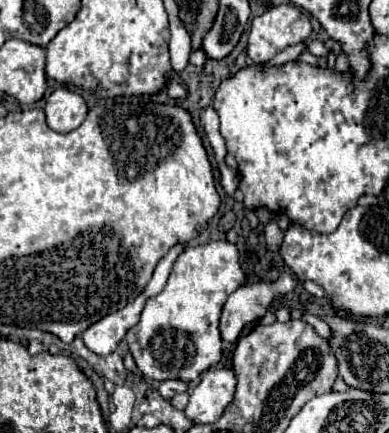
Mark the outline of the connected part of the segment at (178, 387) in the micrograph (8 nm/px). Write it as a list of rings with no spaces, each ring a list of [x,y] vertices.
[[[165,380],[165,382],[161,382],[161,386],[159,386],[159,394],[161,394],[163,398],[167,398],[167,400],[171,400],[175,394],[185,392],[185,390],[187,390],[187,384],[181,382],[181,380]]]

